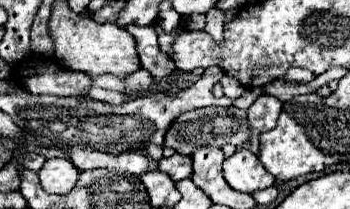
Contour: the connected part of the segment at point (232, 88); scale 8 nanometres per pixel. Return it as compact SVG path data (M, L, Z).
M226 74L220 80L220 84L223 88L224 95L233 100L239 98L246 91L246 87L244 87L237 79Z

